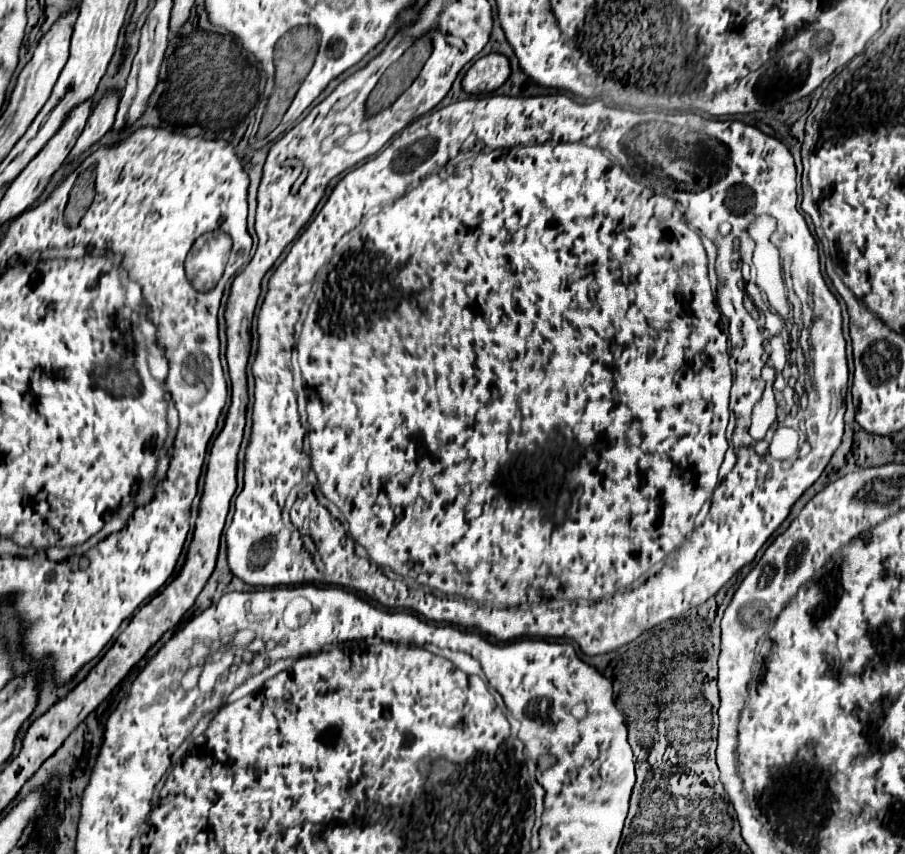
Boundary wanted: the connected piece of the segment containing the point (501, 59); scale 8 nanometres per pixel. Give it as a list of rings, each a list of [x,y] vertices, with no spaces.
[[[503,54],[479,58],[463,76],[461,86],[467,94],[489,94],[509,78],[509,60]]]

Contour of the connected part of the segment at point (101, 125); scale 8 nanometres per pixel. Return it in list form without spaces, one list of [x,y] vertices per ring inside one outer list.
[[[107,92],[97,102],[97,106],[93,108],[93,112],[87,120],[87,126],[83,128],[77,144],[71,150],[71,156],[67,158],[67,164],[81,158],[81,154],[85,154],[91,146],[95,146],[109,132],[109,128],[113,126],[115,114],[117,114],[117,104],[119,104],[119,94],[117,92]]]

